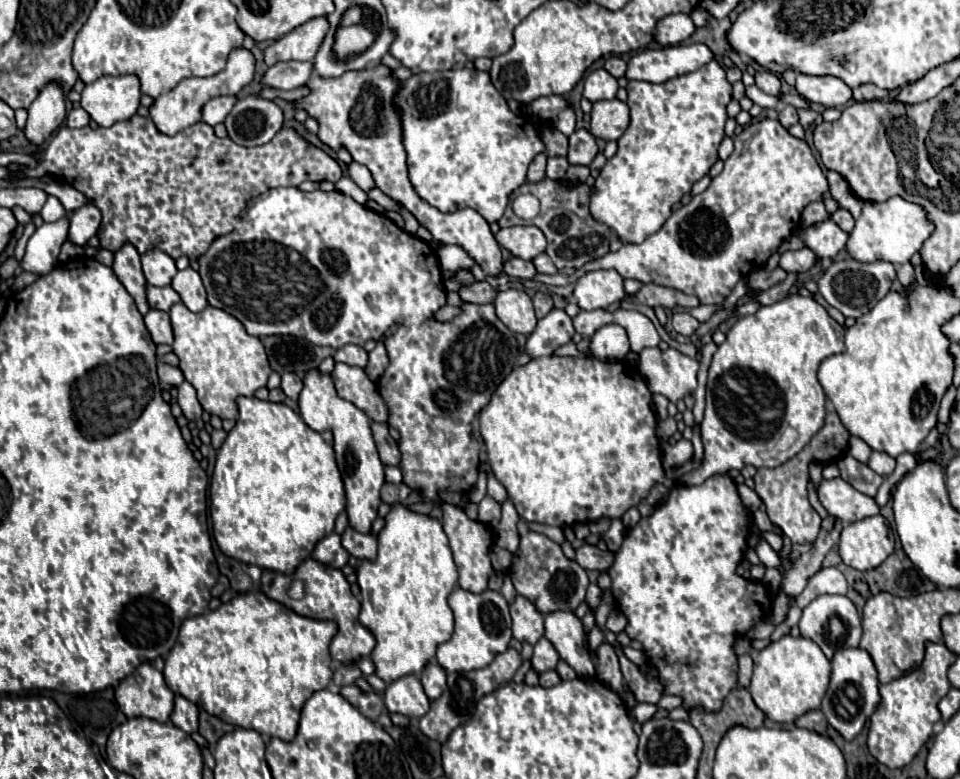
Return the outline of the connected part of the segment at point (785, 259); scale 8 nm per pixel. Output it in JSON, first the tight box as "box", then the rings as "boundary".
{"box":[780,248,816,272],"boundary":[[[802,248],[802,250],[796,250],[796,252],[784,252],[780,256],[780,268],[786,270],[786,272],[808,272],[816,262],[816,254],[810,250],[810,248]]]}

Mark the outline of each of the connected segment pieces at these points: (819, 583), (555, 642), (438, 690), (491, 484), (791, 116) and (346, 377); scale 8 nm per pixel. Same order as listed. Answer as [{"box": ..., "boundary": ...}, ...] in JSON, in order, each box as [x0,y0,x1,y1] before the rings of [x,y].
[{"box":[796,568,846,608],"boundary":[[[822,568],[818,574],[810,576],[806,590],[796,598],[800,608],[806,608],[814,598],[822,594],[846,594],[846,578],[838,568]]]},{"box":[546,612,596,678],"boundary":[[[554,612],[546,616],[546,634],[558,656],[574,668],[578,678],[596,676],[596,668],[592,668],[592,656],[584,648],[586,632],[582,622],[572,612]]]},{"box":[420,662,446,700],"boundary":[[[430,662],[424,668],[424,672],[420,676],[420,682],[424,686],[424,692],[426,692],[428,700],[436,700],[446,690],[446,672],[436,662]]]},{"box":[482,464,508,504],"boundary":[[[482,464],[482,470],[488,472],[488,496],[494,498],[498,504],[502,504],[502,502],[508,498],[504,486],[494,478],[494,474],[490,472],[490,466],[488,466],[488,464]]]},{"box":[778,106,798,128],"boundary":[[[784,106],[782,110],[780,110],[780,114],[778,114],[778,120],[780,120],[780,124],[784,126],[784,128],[788,128],[788,126],[792,126],[792,124],[798,124],[798,110],[794,108],[794,106]]]},{"box":[330,362,388,424],"boundary":[[[336,362],[330,376],[334,378],[334,386],[340,398],[350,400],[354,406],[364,410],[370,420],[384,424],[388,422],[388,408],[362,368]]]}]

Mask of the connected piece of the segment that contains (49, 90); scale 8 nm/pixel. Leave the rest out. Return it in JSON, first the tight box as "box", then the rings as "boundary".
{"box":[24,84,66,146],"boundary":[[[48,84],[40,96],[28,108],[28,120],[24,126],[24,136],[30,144],[42,146],[64,122],[66,104],[64,94],[58,84]]]}

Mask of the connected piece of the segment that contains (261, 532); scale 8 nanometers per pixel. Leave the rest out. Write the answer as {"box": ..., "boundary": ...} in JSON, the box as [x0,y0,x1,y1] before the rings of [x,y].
{"box":[210,396,346,574],"boundary":[[[238,396],[236,398],[240,416],[236,420],[236,426],[228,432],[222,448],[218,450],[218,458],[216,458],[216,466],[214,466],[214,474],[212,474],[212,482],[210,482],[210,518],[212,518],[212,532],[214,538],[220,546],[220,550],[228,556],[234,556],[242,562],[252,562],[258,564],[260,568],[268,568],[268,570],[278,570],[284,574],[294,574],[294,570],[306,560],[310,558],[314,546],[318,540],[322,540],[326,534],[330,534],[334,530],[334,522],[338,518],[338,514],[344,510],[346,504],[346,496],[344,496],[344,484],[342,484],[342,476],[338,472],[336,460],[334,460],[334,450],[332,450],[332,436],[330,432],[314,432],[312,428],[308,428],[304,424],[304,420],[300,418],[300,414],[296,414],[290,406],[286,404],[276,404],[270,400],[258,400],[254,396],[246,398],[246,396]]]}

